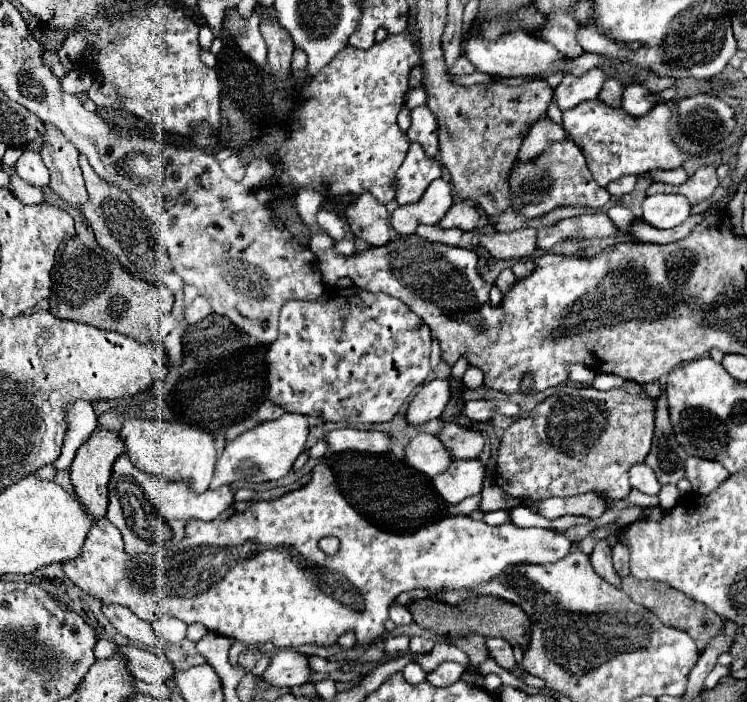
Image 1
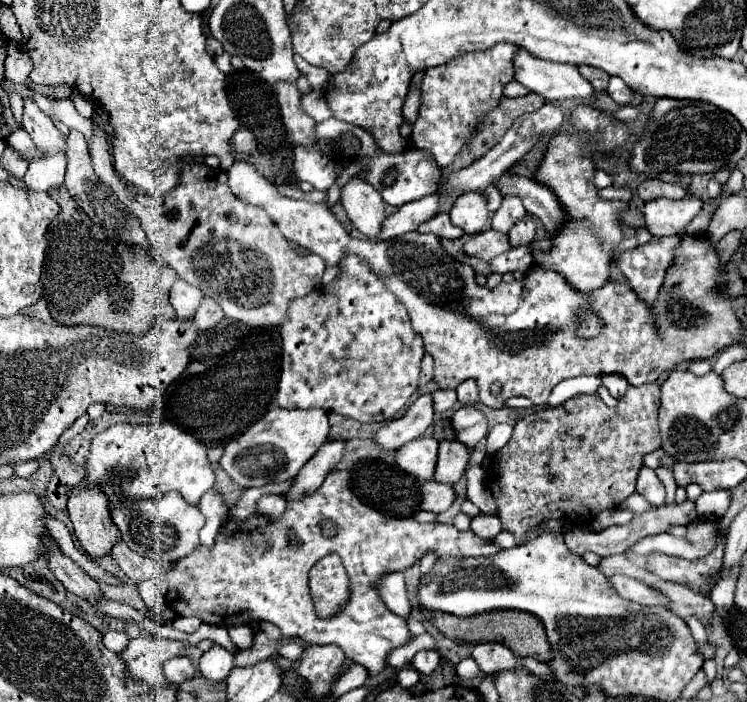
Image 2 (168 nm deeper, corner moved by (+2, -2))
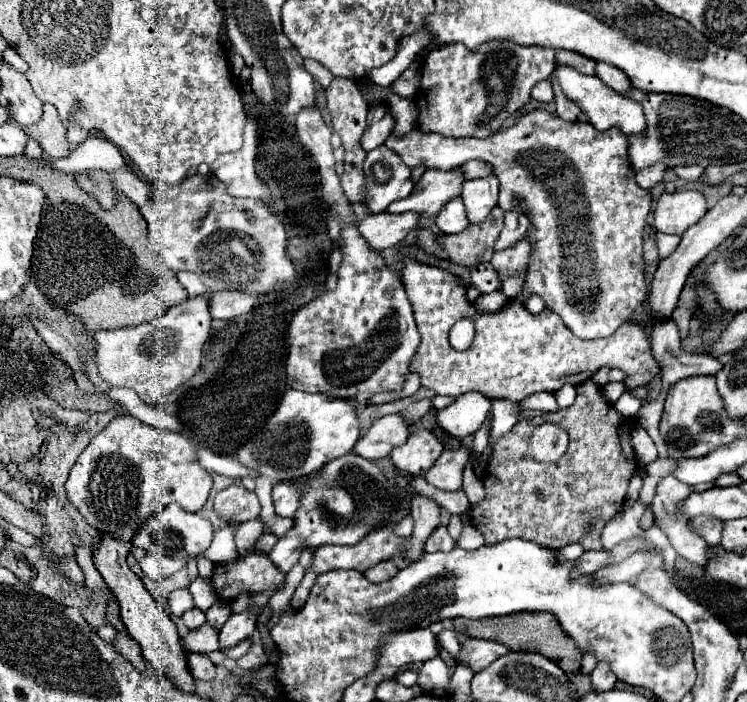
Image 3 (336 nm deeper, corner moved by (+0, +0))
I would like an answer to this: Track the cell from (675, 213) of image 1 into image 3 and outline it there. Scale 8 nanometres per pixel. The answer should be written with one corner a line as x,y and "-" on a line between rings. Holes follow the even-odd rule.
696,190
662,194
654,210
654,226
664,234
684,234
708,210
706,198

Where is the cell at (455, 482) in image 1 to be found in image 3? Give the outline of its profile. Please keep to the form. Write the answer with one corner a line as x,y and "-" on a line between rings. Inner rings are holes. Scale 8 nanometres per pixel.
416,496
412,500
412,518
414,518
414,530
402,552
404,560
416,560
424,554
428,536
440,526
440,506
434,500

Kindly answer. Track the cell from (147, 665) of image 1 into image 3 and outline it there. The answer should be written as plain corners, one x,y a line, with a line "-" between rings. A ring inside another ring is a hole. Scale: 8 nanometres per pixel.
190,654
188,662
190,662
190,672
196,680
212,680
214,678
216,666
212,664
212,660
206,654

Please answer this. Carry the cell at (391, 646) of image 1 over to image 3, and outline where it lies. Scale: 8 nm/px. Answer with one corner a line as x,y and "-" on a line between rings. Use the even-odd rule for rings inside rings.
444,630
442,634
438,634
438,640
440,640
442,648
456,658
456,654
460,650
460,644
458,644
458,638
456,638
456,630

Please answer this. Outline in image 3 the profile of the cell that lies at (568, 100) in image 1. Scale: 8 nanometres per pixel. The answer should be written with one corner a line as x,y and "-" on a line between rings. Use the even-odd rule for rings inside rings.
460,168
440,172
440,170
426,170
420,182
414,186
412,196
404,200
396,200
388,206
390,214
402,214
402,212
416,212
416,214
428,214
436,216
442,206
452,198
458,196
462,190
464,178

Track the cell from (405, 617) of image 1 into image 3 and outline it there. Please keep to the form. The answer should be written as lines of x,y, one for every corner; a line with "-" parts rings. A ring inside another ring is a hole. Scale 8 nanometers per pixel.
384,560
384,562
376,564
374,568
368,568
368,570
364,572
364,576
366,576
370,582
384,582
384,580
390,580
396,572
398,572
398,568
396,568
390,560

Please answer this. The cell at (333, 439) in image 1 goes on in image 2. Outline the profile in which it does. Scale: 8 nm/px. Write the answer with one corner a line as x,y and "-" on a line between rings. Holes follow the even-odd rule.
330,440
330,442
326,442
326,446
318,448
314,458
310,458
310,462
306,462
306,466
298,472
290,492
286,494
286,500
302,498
302,496
318,490
320,484
324,482
326,474
340,462
344,452
346,452
344,440

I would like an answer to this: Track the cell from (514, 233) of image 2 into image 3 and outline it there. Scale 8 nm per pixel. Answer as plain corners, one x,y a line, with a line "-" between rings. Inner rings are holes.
522,238
522,240
520,240
518,244
514,244
512,248
494,252
490,264
492,264
492,268
496,268
500,280
506,280
508,276
526,274
528,256
530,256
530,244

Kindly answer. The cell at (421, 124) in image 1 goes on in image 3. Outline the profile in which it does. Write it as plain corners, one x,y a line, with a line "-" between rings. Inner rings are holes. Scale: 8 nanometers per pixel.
496,40
496,44
482,44
476,52
468,52
464,44
452,44
452,48
434,48
422,68
418,100
418,128
422,132
438,132
452,138
486,138
498,132
508,118
530,102
530,90
540,80
548,80
556,68
552,48
532,48
512,44
512,40

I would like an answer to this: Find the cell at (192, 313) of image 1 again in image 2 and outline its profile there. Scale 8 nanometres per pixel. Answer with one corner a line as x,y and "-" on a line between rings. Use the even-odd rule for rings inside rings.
204,298
194,314
194,322
200,330
208,330
208,328
214,328
220,320
224,318
222,314
222,308
212,300
212,298

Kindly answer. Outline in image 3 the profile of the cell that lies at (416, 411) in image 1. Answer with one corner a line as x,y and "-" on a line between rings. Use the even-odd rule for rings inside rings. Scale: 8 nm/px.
392,414
376,420
372,428
356,442
354,452
368,460
382,460
390,456
392,448
406,442
412,426
408,426
402,416

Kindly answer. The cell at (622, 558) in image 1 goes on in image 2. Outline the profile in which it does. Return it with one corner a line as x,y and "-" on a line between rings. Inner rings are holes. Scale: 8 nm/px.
694,520
690,524
690,540
688,538
676,538
670,534
654,534
640,538
636,546
626,550
628,556
646,556
652,550
662,550
670,556
678,556
684,560
702,558
708,554
714,544
718,542
718,532
712,520

